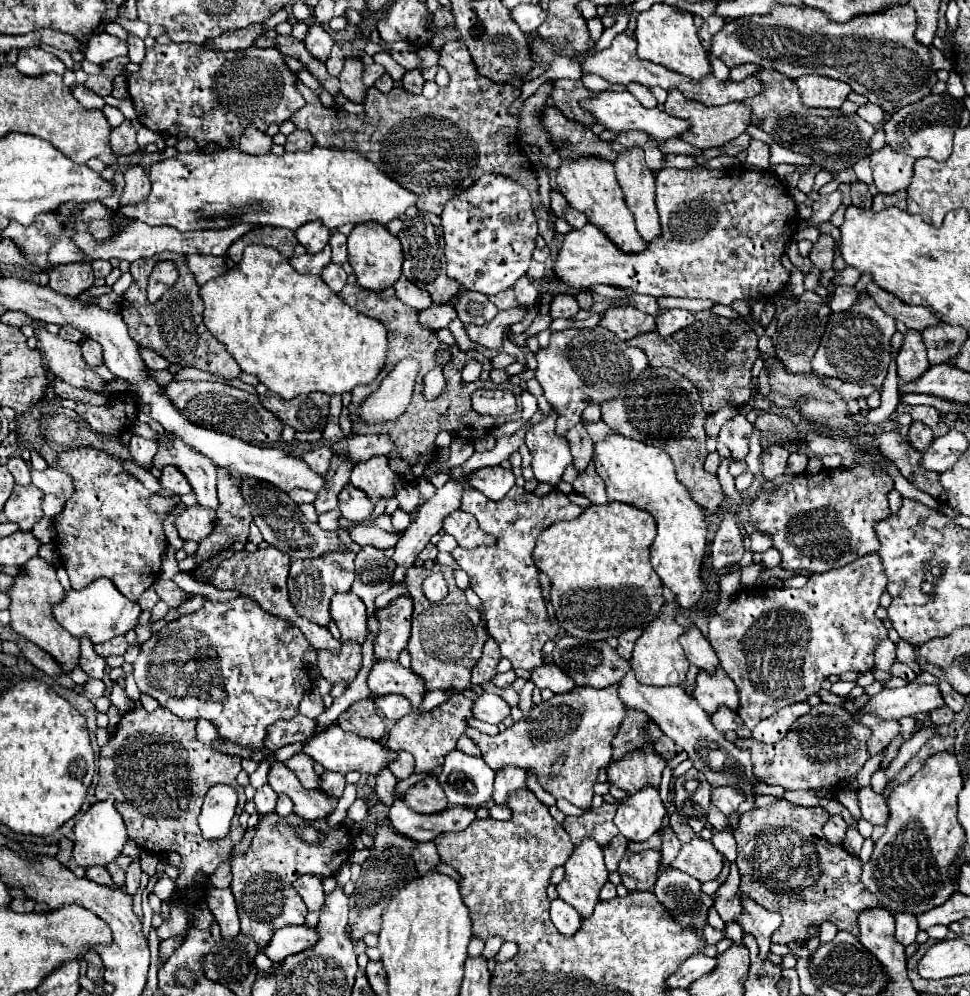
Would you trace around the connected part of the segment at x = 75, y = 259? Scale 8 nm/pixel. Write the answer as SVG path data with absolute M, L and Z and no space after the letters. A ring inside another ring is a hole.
M65 229L59 241L49 249L49 269L55 265L69 265L69 263L81 263L85 261L85 253L75 245L73 241L73 229Z

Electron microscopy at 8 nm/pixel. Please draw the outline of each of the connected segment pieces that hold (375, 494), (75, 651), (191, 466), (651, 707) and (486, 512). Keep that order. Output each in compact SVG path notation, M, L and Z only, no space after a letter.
M373 457L365 463L357 463L351 473L351 485L365 491L375 505L381 497L395 497L395 473L391 471L387 457Z
M33 557L23 567L23 575L15 579L9 597L11 597L11 607L9 607L11 629L23 635L27 641L33 641L43 651L47 651L65 673L71 673L75 667L79 667L79 639L69 635L69 631L65 631L53 617L53 605L65 597L65 589L61 587L55 569L45 559Z
M173 439L169 445L159 443L159 451L153 459L153 465L157 469L163 469L165 465L175 465L181 469L181 473L189 479L199 505L217 509L217 491L215 491L215 473L217 467L205 457L195 453L191 447L187 447L183 441Z
M629 671L627 677L619 683L619 697L623 699L623 703L627 707L645 711L661 727L661 731L669 739L679 743L689 753L689 759L693 761L693 767L699 769L707 777L711 787L731 785L731 787L743 791L747 795L747 799L753 799L751 785L757 779L755 779L755 775L751 771L749 751L737 749L733 743L729 743L723 737L723 733L719 733L713 727L711 719L699 707L699 703L691 695L687 695L683 691L683 687L651 687L651 685L643 685L643 683L639 683L635 679L633 671Z
M515 485L501 501L491 501L475 489L465 491L461 509L477 519L482 531L493 533L497 537L497 545L493 547L453 551L455 561L471 579L471 589L483 601L487 631L499 645L501 657L509 659L515 669L539 667L543 663L541 649L545 641L557 637L559 623L547 617L539 587L539 569L533 561L533 549L543 529L557 521L577 519L583 513L583 507L571 503L569 497L559 489L553 489L545 497L537 497L533 493L525 493L523 487Z

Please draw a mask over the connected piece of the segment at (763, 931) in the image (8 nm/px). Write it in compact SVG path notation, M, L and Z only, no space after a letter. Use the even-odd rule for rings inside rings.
M741 899L743 903L743 915L739 917L739 925L745 933L753 935L759 945L759 957L767 959L769 947L771 947L771 935L781 925L781 915L767 911L765 907L757 905L751 899Z

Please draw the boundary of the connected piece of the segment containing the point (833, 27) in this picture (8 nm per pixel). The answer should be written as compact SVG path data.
M777 5L769 15L741 17L725 25L713 37L711 53L723 59L727 67L757 63L789 79L811 73L841 79L871 103L893 111L925 99L937 83L931 49L915 39L915 21L915 11L909 5L891 7L877 15L863 15L845 25L833 23L823 11L811 7Z

